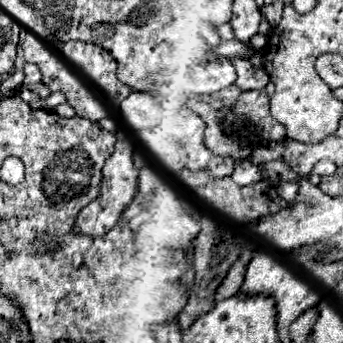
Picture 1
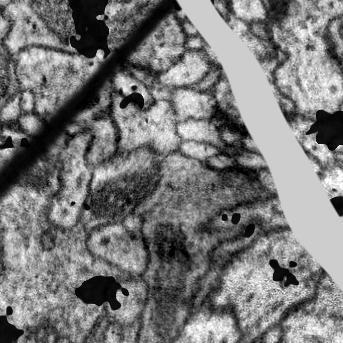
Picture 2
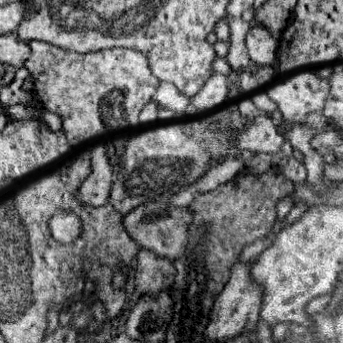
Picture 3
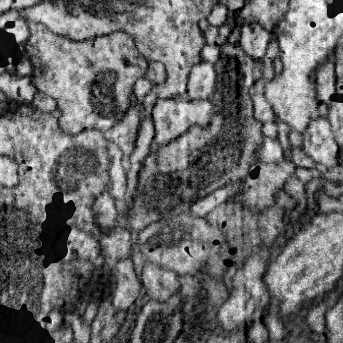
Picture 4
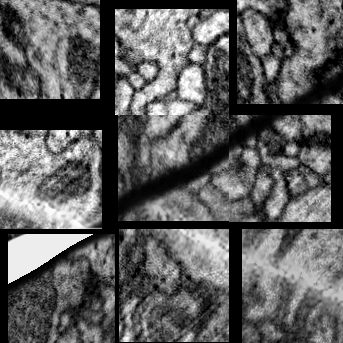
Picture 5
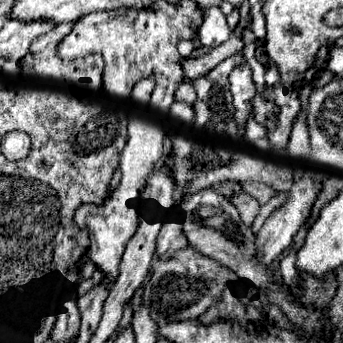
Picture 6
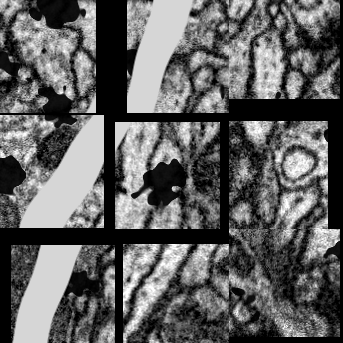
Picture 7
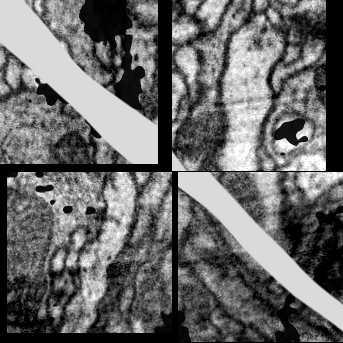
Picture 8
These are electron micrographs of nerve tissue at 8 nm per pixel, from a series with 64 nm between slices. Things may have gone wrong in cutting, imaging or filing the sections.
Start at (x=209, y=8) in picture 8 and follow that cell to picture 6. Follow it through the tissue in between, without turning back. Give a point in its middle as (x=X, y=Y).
(x=216, y=29)

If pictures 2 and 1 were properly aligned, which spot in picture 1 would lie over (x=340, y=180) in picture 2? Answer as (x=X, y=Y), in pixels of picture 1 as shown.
(x=317, y=209)

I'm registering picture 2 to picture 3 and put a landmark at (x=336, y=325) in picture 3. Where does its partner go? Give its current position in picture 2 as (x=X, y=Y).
(x=315, y=328)

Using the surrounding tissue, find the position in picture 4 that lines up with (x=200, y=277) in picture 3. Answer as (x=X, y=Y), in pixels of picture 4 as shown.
(x=205, y=289)

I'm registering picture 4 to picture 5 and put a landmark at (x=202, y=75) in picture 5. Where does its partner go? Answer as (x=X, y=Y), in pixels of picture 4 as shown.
(x=208, y=77)

